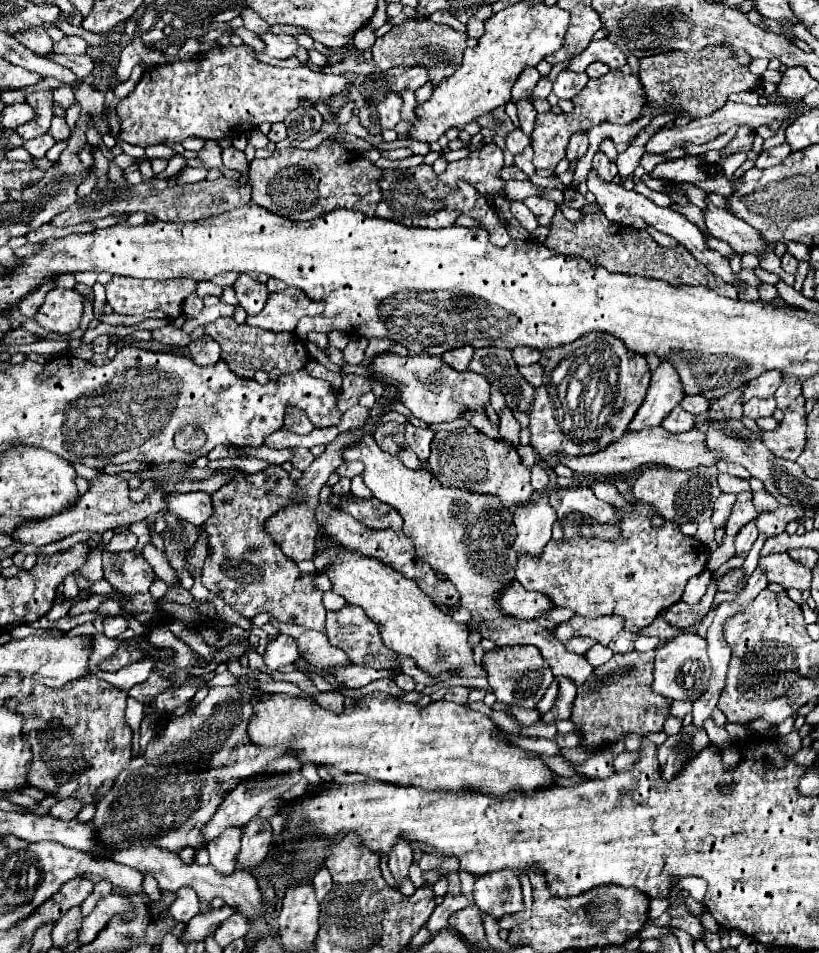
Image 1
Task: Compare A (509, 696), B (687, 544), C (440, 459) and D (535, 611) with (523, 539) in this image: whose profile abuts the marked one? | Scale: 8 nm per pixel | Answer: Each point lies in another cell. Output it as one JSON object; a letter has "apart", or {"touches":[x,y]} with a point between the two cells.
{"A":"apart","B":{"touches":[535,555]},"C":{"touches":[525,502]},"D":"apart"}

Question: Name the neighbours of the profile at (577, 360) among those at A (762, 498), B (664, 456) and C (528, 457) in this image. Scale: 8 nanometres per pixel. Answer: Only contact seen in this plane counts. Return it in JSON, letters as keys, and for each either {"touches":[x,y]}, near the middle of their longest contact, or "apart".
{"A":"apart","B":{"touches":[591,452]},"C":{"touches":[534,448]}}

